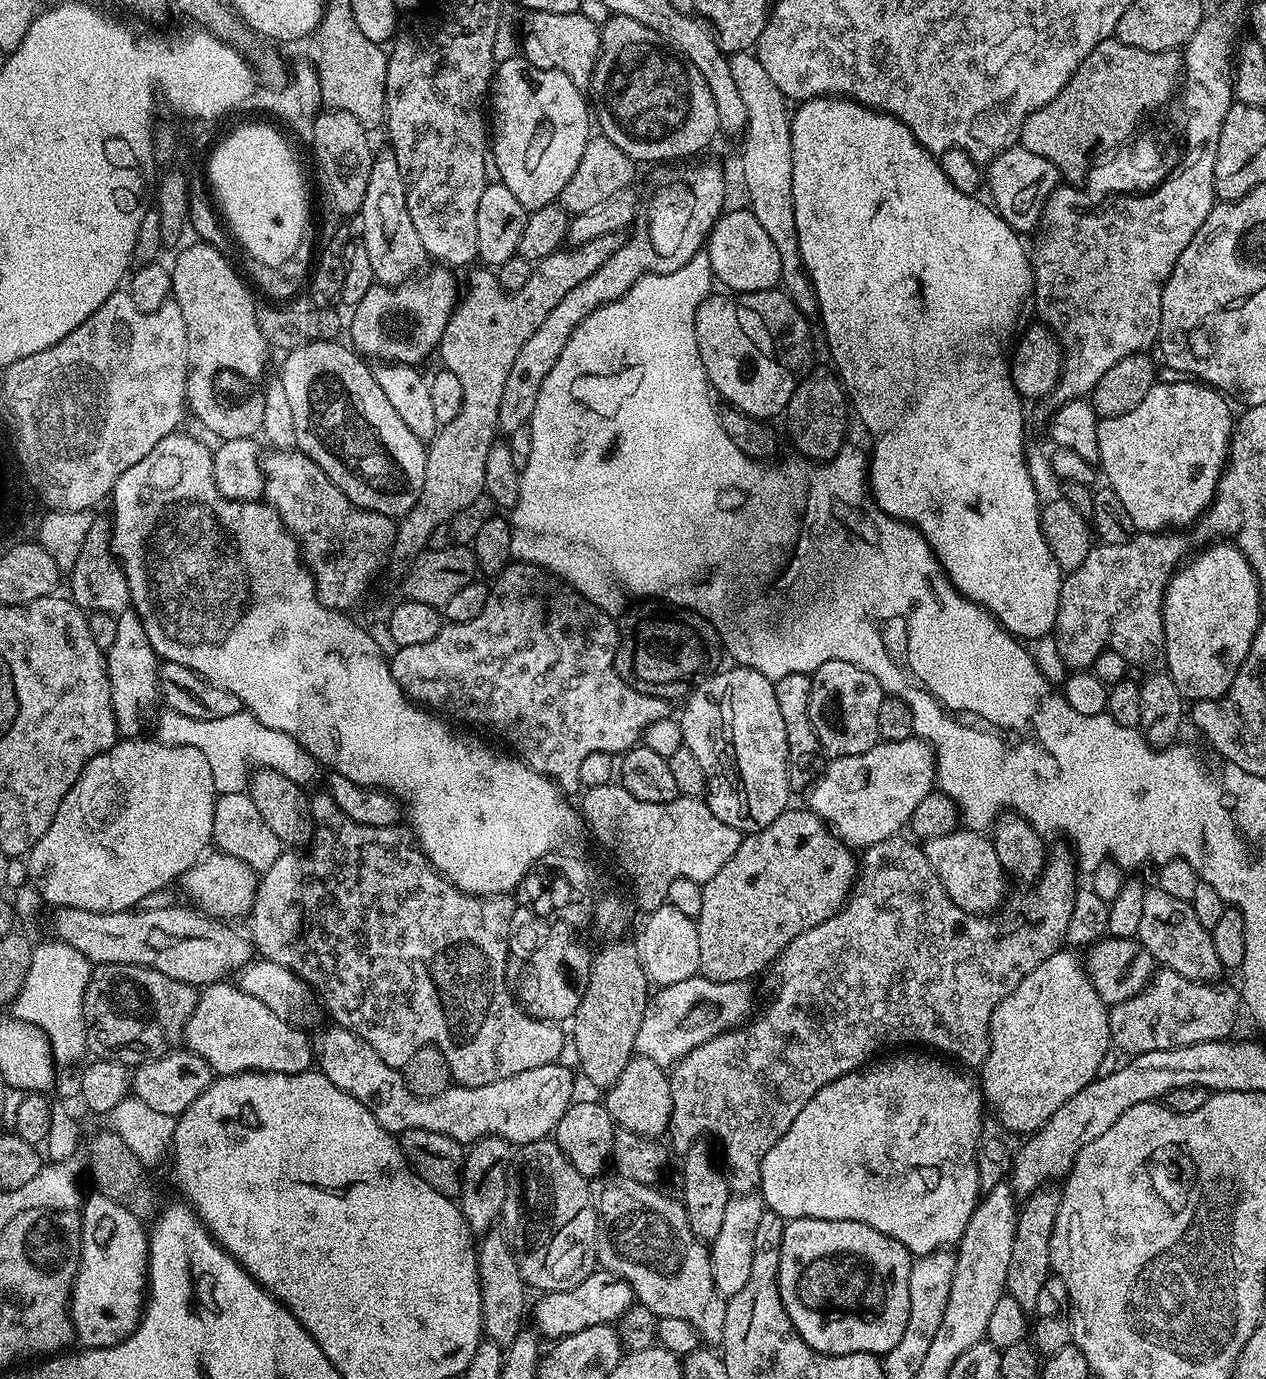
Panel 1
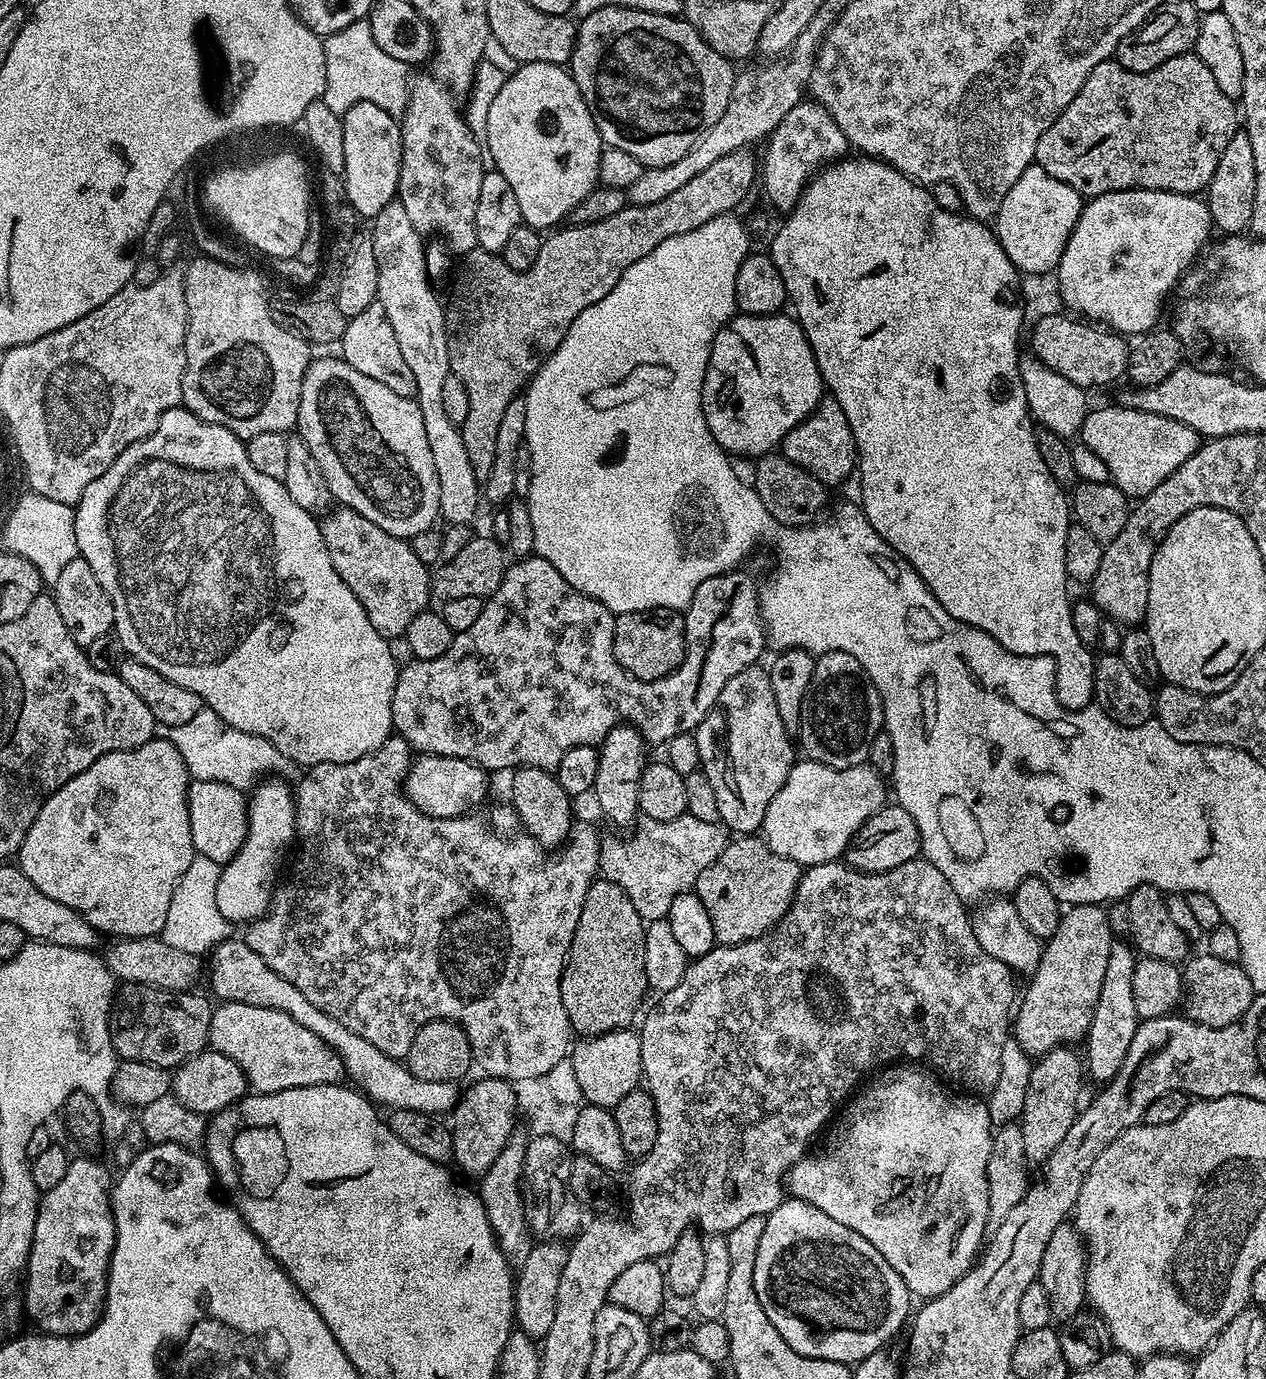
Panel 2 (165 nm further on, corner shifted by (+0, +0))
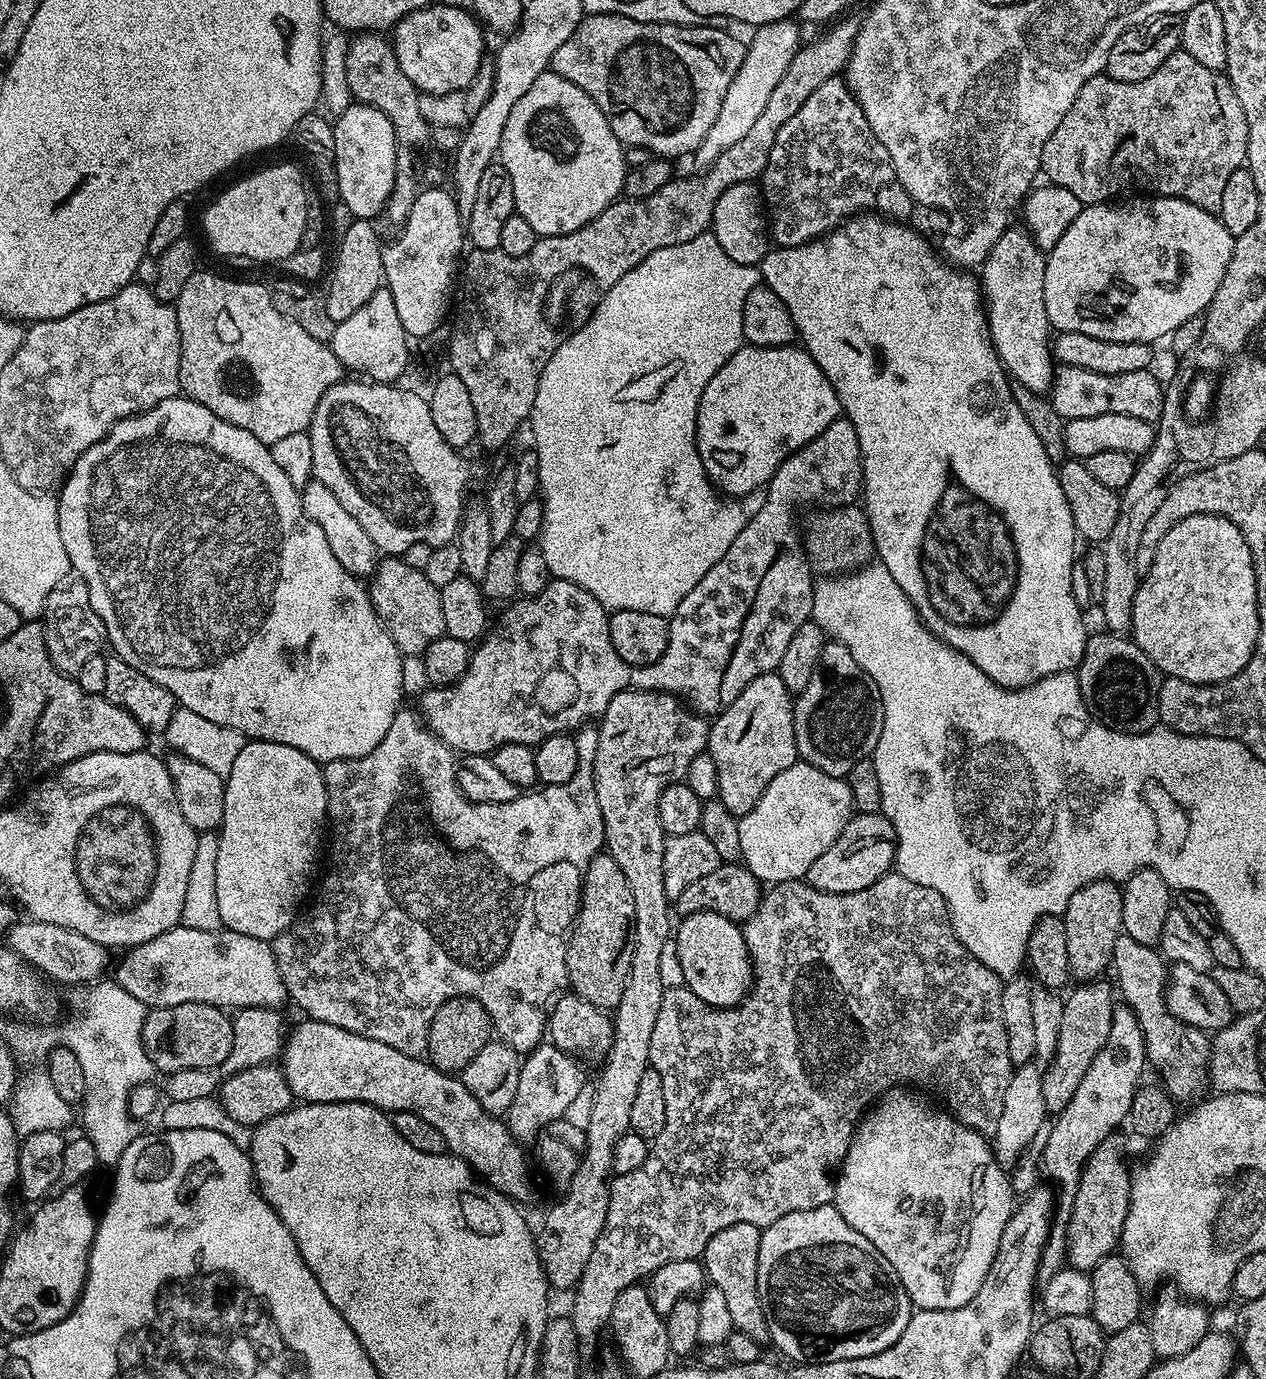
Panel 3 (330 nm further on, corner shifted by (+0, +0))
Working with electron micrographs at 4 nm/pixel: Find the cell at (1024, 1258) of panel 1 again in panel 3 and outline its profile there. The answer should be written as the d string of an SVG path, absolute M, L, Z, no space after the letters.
M1097 978L1075 985L1072 993L1064 996L1062 1010L1062 1027L1058 1034L1058 1050L1054 1050L1054 1058L1047 1061L1042 1072L1042 1098L1046 1102L1049 1113L1058 1114L1074 1098L1074 1090L1078 1090L1078 1082L1090 1070L1090 1062L1094 1062L1094 1054L1102 1050L1106 1037L1110 1034L1110 1018L1118 1007L1112 1001L1114 988L1107 979Z

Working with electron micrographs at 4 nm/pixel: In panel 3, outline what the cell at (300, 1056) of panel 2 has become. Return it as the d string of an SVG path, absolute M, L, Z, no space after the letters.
M307 1018L301 1021L293 1032L291 1029L287 1033L282 1053L284 1077L297 1101L306 1104L358 1102L379 1108L385 1114L393 1112L418 1114L418 1118L426 1118L430 1126L434 1126L442 1133L451 1155L466 1161L473 1172L483 1177L493 1188L497 1188L503 1196L513 1202L531 1198L532 1172L528 1169L528 1156L524 1153L525 1145L515 1140L512 1131L501 1117L492 1115L480 1105L470 1094L470 1090L466 1090L459 1075L438 1070L431 1062L420 1056L402 1054L402 1050L394 1050L394 1046L386 1046L386 1042L374 1042L374 1038L362 1038L362 1034L350 1034L350 1030L330 1026L330 1022L318 1022Z

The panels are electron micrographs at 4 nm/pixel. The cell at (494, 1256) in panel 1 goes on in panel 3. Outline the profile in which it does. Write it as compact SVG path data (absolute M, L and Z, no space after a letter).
M541 1042L533 1052L523 1057L518 1074L518 1090L506 1113L506 1123L515 1140L535 1141L550 1126L550 1122L564 1119L566 1106L574 1102L578 1090L586 1087L583 1066L577 1057L563 1052L550 1042Z

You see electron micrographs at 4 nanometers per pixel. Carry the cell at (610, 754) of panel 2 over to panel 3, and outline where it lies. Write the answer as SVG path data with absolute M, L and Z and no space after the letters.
M629 690L610 698L610 706L606 706L603 716L599 717L598 727L598 750L592 763L594 790L598 790L598 806L602 806L607 855L612 856L614 862L618 862L626 882L630 882L630 895L634 897L634 922L630 941L632 957L626 990L622 990L622 1002L618 1002L611 1017L612 1044L602 1062L604 1069L592 1088L594 1106L590 1106L590 1122L583 1128L586 1146L583 1152L579 1153L578 1170L574 1170L574 1178L570 1178L567 1188L563 1189L561 1196L564 1197L545 1214L544 1225L541 1226L540 1232L538 1228L536 1236L536 1249L544 1267L544 1277L553 1289L575 1289L576 1283L582 1278L582 1270L586 1270L586 1262L590 1262L594 1242L598 1242L598 1234L602 1234L602 1226L606 1226L606 1210L610 1206L610 1181L614 1176L614 1146L618 1138L622 1138L622 1134L630 1130L630 1106L634 1106L634 1097L638 1094L638 1081L650 1067L650 1033L654 1030L658 1006L662 1006L666 991L660 978L660 955L662 946L666 946L674 932L674 920L668 917L670 901L662 878L662 854L666 837L662 822L658 818L658 798L662 798L662 790L666 786L681 783L690 762L699 752L707 749L710 724L699 712L693 712L685 701L671 696L669 692Z

